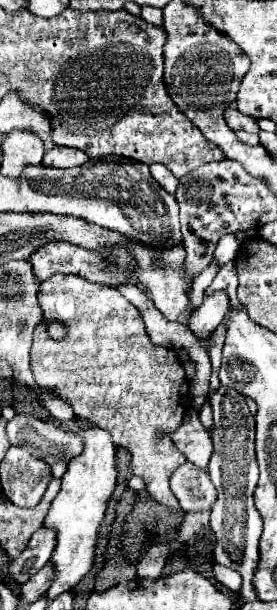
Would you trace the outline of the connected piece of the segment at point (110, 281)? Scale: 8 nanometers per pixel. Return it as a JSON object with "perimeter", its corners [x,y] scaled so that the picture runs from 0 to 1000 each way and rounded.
{"perimeter":[[[188,395],[159,405],[144,405],[144,411],[130,411],[116,421],[108,421],[116,434],[123,434],[123,444],[130,444],[130,454],[144,461],[173,457],[181,451],[195,448],[267,448],[267,451],[289,451],[318,461],[347,461],[347,464],[375,464],[390,470],[426,470],[433,464],[448,464],[448,457],[469,457],[477,464],[484,454],[477,454],[477,438],[484,438],[484,421],[462,418],[462,411],[448,408],[426,408],[412,415],[332,415],[318,408],[289,408],[260,398],[231,398],[231,395]]]}

